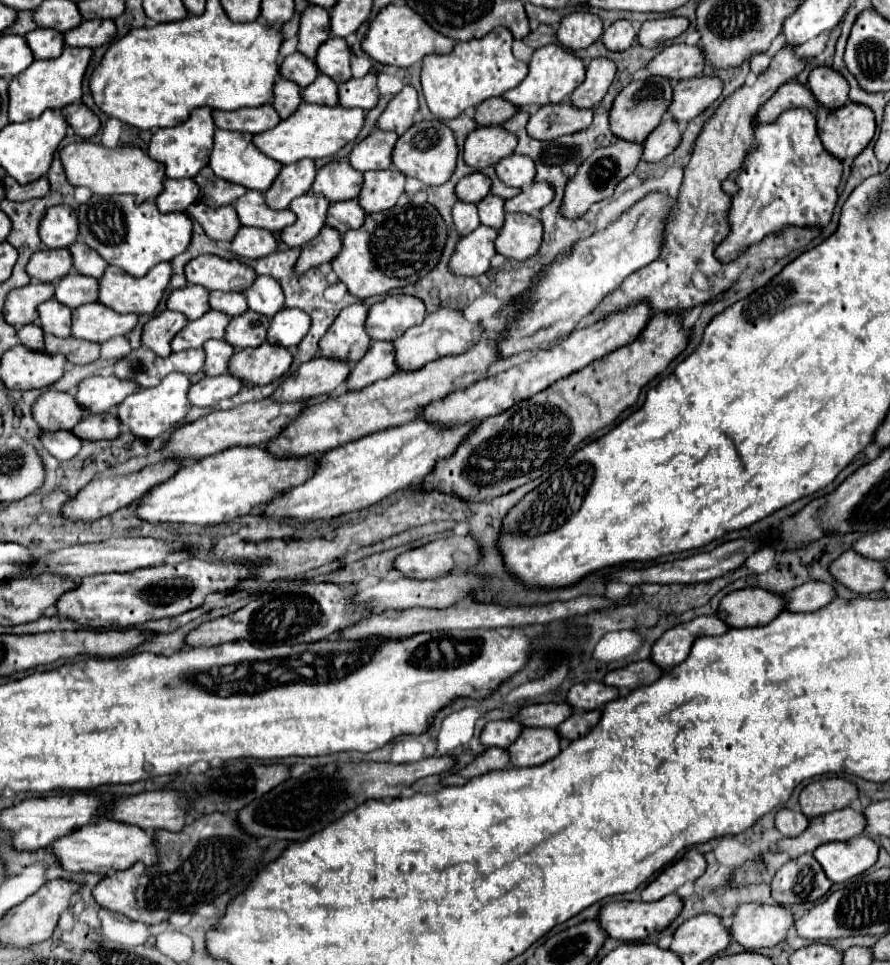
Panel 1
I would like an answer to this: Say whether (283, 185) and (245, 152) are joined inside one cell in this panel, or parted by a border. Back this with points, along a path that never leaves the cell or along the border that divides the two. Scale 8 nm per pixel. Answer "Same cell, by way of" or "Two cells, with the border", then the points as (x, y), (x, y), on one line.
Two cells, with the border (263, 192), (267, 191), (267, 189), (271, 187), (272, 182), (275, 181), (276, 174), (279, 174), (282, 165)

